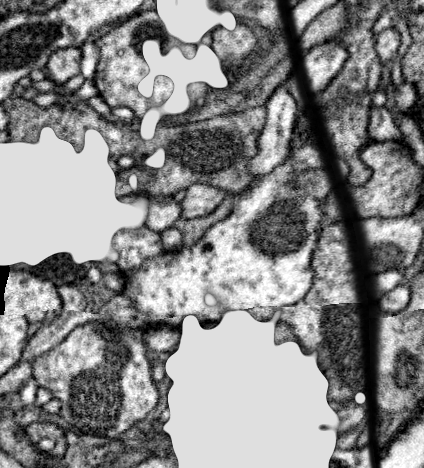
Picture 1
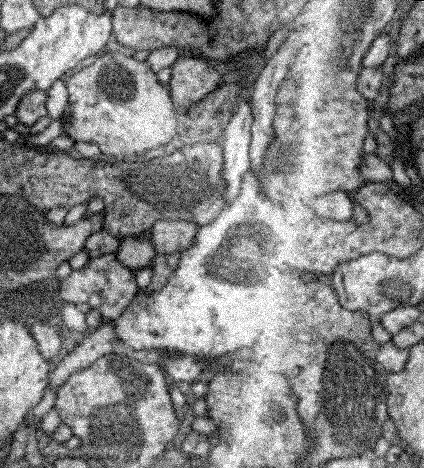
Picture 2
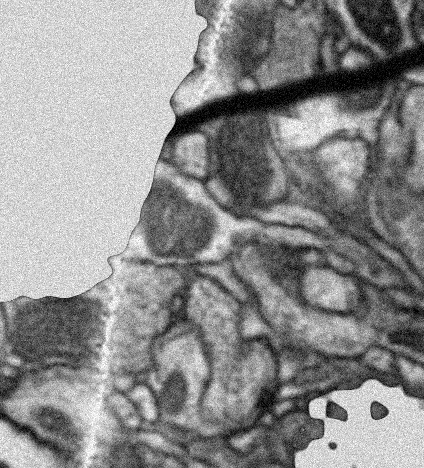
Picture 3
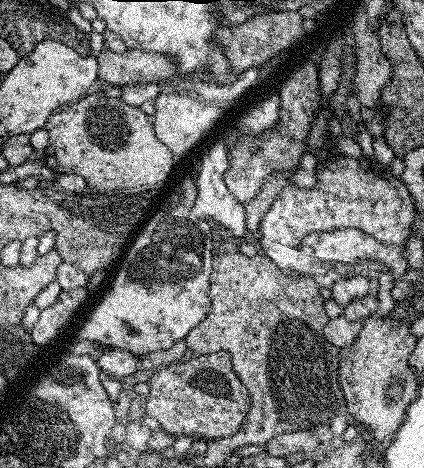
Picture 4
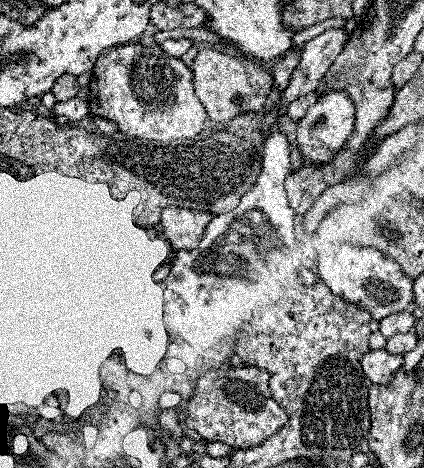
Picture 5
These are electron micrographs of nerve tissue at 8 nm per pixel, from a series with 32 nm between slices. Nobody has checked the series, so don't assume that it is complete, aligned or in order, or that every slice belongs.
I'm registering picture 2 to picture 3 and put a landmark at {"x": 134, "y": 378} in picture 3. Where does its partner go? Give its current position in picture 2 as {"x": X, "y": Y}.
{"x": 378, "y": 326}

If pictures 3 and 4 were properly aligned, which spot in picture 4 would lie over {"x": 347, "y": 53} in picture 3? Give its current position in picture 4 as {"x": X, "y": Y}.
{"x": 4, "y": 157}

